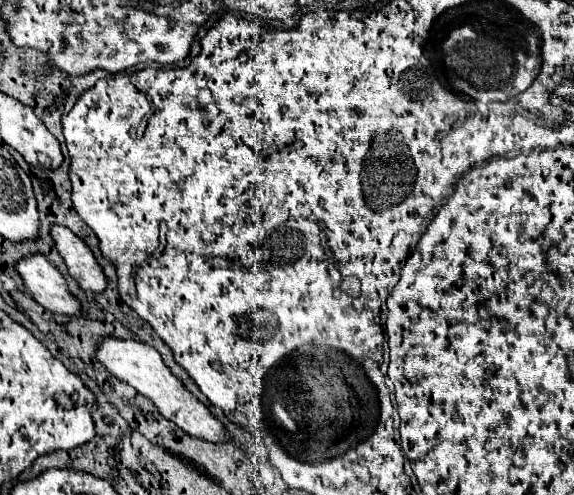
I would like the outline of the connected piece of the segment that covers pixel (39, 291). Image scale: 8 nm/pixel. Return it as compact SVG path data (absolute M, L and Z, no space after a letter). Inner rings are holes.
M32 254L30 258L20 260L16 270L24 278L26 290L38 304L56 314L78 314L78 298L70 294L68 282L44 254Z

